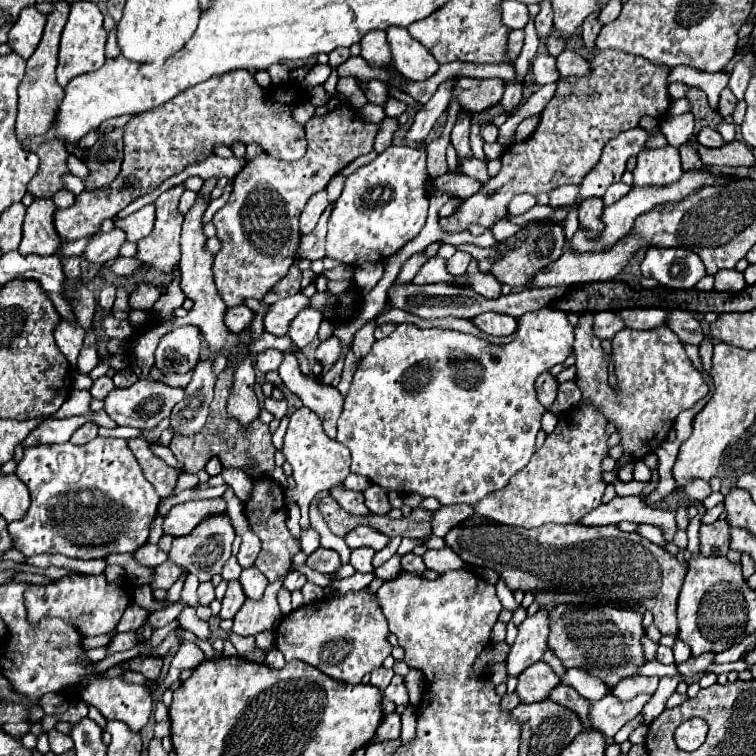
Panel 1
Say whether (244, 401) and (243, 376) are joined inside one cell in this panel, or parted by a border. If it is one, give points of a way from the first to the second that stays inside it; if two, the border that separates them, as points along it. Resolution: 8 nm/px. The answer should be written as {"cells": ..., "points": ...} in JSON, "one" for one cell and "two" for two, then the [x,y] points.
{"cells":"one","points":[[244,394]]}

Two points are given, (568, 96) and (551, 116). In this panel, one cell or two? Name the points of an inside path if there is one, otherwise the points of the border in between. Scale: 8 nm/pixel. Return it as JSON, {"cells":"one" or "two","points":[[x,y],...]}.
{"cells":"one","points":[[556,103]]}

